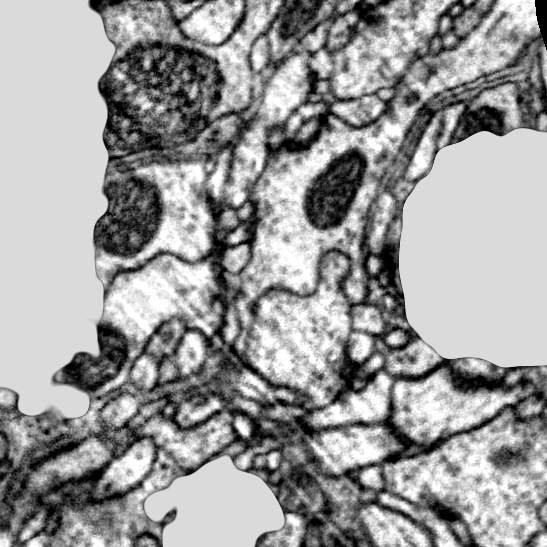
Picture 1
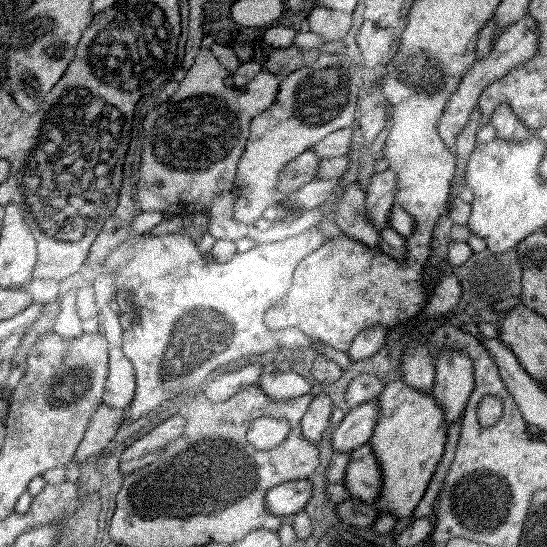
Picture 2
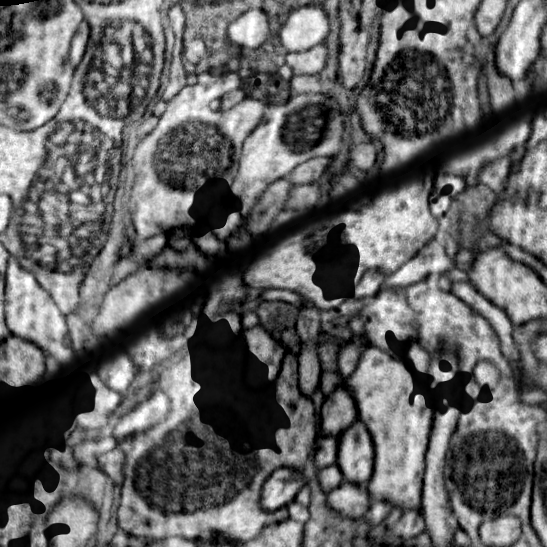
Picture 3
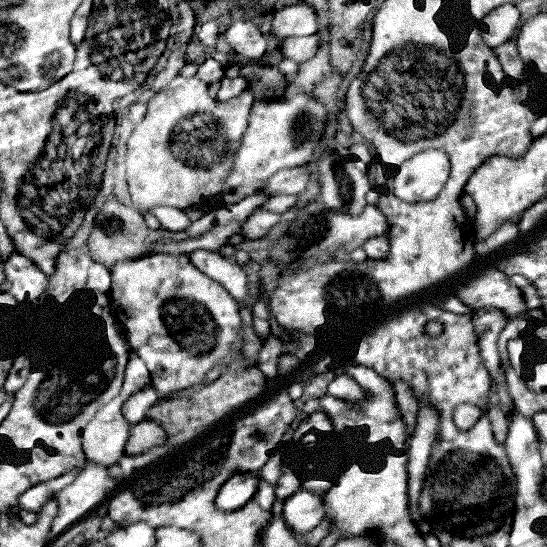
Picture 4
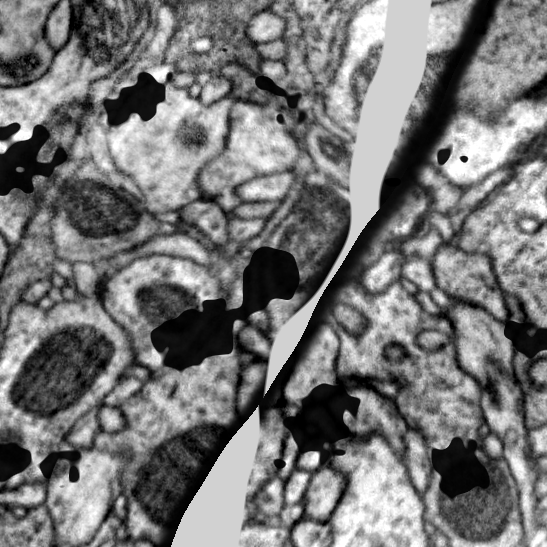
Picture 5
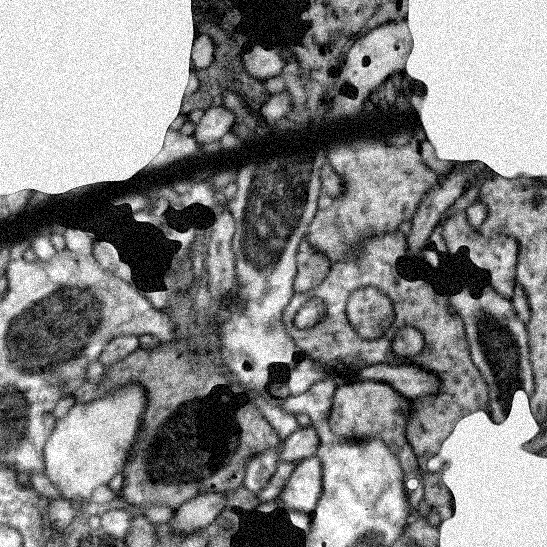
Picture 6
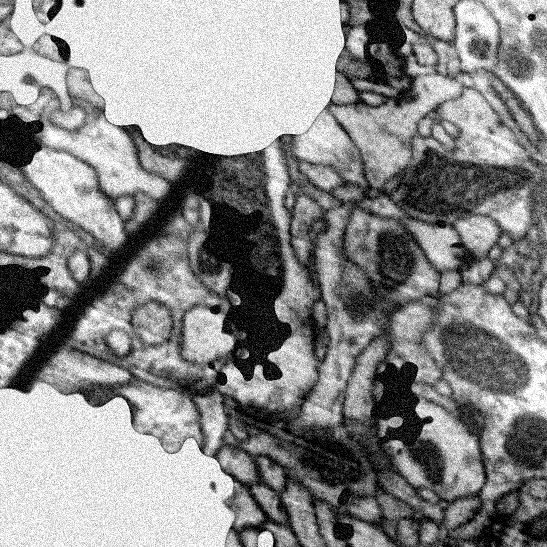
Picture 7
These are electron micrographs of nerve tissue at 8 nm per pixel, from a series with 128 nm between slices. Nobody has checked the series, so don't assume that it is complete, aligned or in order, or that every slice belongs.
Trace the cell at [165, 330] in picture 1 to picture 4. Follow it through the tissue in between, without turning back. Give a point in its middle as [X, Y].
[121, 233]

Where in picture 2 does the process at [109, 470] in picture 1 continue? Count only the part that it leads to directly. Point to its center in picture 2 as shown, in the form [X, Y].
[519, 44]

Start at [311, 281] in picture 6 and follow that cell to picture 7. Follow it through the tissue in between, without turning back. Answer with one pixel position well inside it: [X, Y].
[206, 260]

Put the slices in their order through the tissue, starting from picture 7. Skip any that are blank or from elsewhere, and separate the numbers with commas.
7, 6, 5, 4, 3, 2, 1

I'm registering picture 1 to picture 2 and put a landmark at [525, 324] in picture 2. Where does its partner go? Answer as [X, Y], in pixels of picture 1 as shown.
[350, 518]

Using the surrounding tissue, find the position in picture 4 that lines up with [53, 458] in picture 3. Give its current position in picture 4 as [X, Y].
[65, 491]

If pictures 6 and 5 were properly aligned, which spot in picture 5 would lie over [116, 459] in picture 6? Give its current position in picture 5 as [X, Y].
[122, 487]

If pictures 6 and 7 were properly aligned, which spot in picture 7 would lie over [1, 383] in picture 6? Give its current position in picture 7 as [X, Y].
[534, 410]

